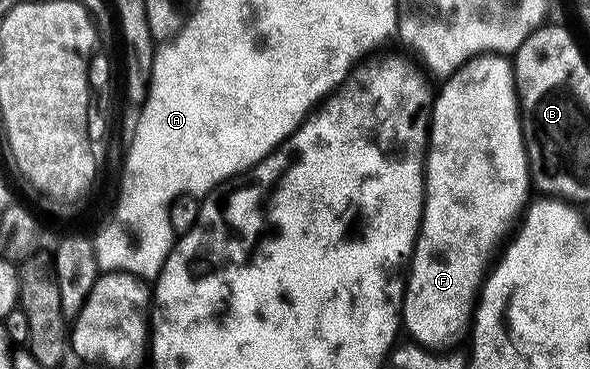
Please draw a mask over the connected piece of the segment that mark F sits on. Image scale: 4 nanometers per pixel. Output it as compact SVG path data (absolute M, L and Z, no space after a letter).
M484 53L470 58L444 82L447 83L440 90L438 87L431 108L423 222L419 225L419 239L415 242L415 252L405 274L401 315L406 333L408 330L418 345L432 352L454 347L451 345L466 330L468 333L477 309L478 290L484 289L489 267L501 243L520 221L529 202L527 189L530 191L533 186L523 143L523 120L519 116L519 95L515 92L512 63L506 57Z

